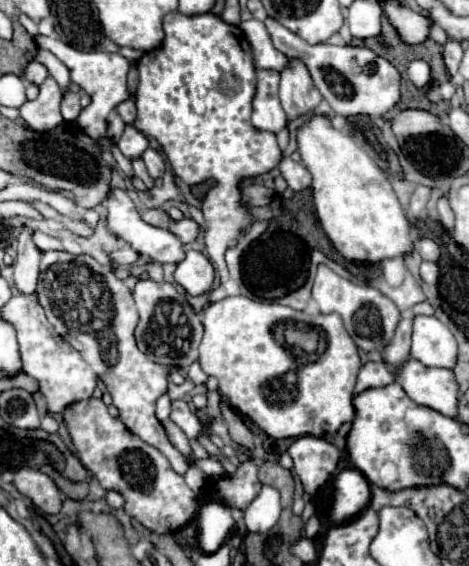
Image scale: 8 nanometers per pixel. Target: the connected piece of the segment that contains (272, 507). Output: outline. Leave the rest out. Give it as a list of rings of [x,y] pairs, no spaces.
[[[264,485],[260,495],[246,507],[244,523],[252,533],[266,533],[280,517],[280,495],[274,487]]]

